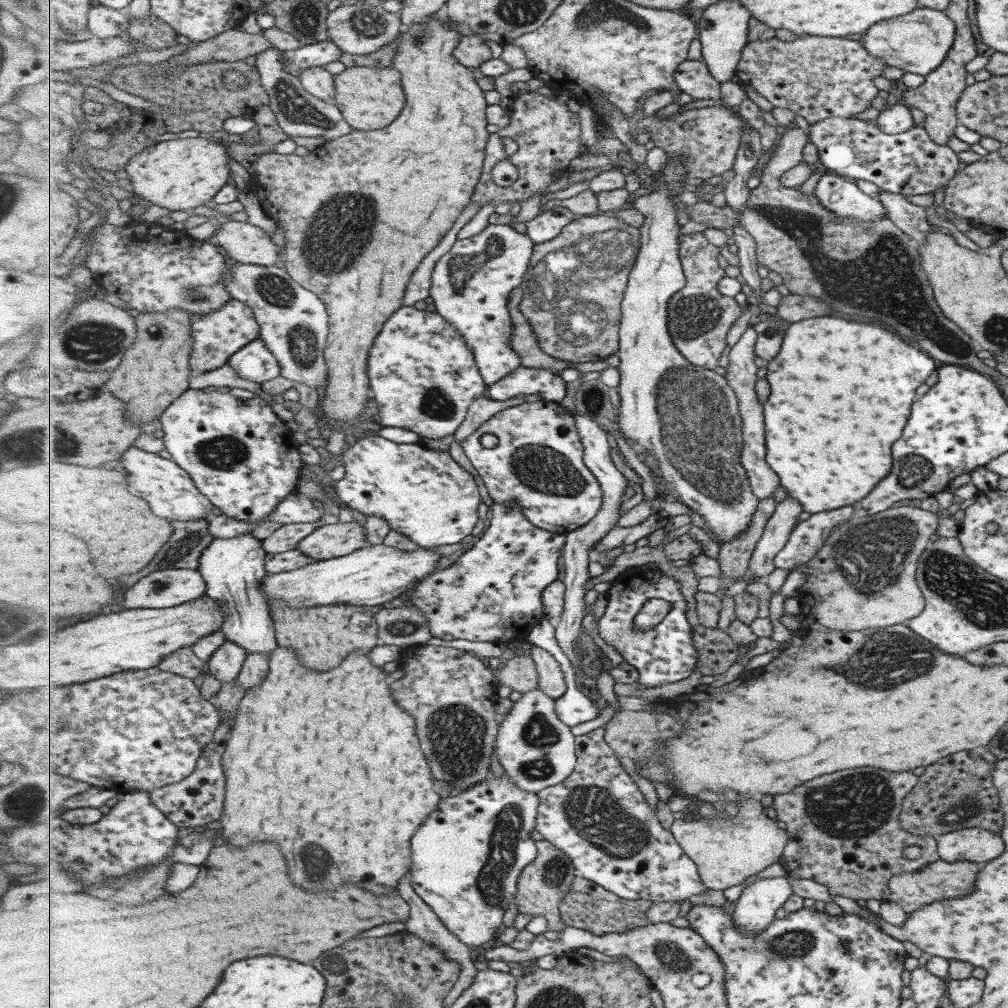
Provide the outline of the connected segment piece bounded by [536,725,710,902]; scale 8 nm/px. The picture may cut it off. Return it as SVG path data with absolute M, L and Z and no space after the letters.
M607 726L576 737L578 766L569 779L543 789L538 811L537 831L571 857L582 876L603 885L626 899L647 899L653 902L680 902L691 896L709 892L703 883L697 863L681 847L671 829L666 830L657 814L645 803L635 780L625 772L620 755L606 742Z

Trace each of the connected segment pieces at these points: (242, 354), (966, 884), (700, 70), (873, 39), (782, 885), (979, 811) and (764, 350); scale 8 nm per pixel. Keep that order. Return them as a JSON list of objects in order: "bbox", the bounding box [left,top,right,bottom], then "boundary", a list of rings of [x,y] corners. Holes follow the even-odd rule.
[{"bbox":[227,338,282,384],"boundary":[[[261,338],[233,354],[227,364],[241,377],[259,384],[277,378],[282,372],[282,365]]]},{"bbox":[887,859,983,913],"boundary":[[[939,859],[925,864],[919,870],[895,874],[895,876],[891,876],[890,880],[887,880],[889,900],[899,904],[906,913],[911,913],[919,907],[931,903],[931,901],[941,901],[941,899],[971,893],[975,875],[981,867],[983,864],[976,862],[955,861],[948,863]]]},{"bbox":[675,58,721,100],"boundary":[[[703,58],[682,62],[675,72],[675,80],[683,92],[695,99],[717,100],[721,97],[721,82],[711,74]]]},{"bbox":[859,6,953,76],"boundary":[[[920,6],[907,14],[871,24],[870,28],[863,32],[859,43],[863,44],[869,55],[883,61],[887,66],[925,76],[943,62],[947,50],[951,48],[953,36],[953,21],[949,20],[943,11]]]},{"bbox":[735,877,795,936],"boundary":[[[787,877],[765,878],[743,890],[743,896],[735,903],[735,926],[743,932],[759,936],[767,930],[777,912],[795,895],[795,889]]]},{"bbox":[898,750,1003,838],"boundary":[[[975,750],[957,752],[927,766],[923,776],[919,776],[919,782],[915,782],[915,786],[903,797],[898,815],[899,827],[911,834],[929,835],[934,838],[963,827],[1001,832],[1003,818],[998,808],[997,790],[991,782],[991,770],[991,764],[987,764]],[[963,796],[969,804],[967,810],[975,812],[969,820],[963,820]]]},{"bbox":[754,316,792,363],"boundary":[[[769,316],[759,318],[754,326],[758,333],[756,354],[765,362],[770,363],[779,354],[783,340],[785,340],[792,324],[779,318],[779,316]]]}]

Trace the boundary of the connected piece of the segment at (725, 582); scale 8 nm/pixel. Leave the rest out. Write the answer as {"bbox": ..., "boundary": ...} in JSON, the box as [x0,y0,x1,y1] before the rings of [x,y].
{"bbox":[716,497,778,589],"boundary":[[[772,497],[760,499],[760,502],[759,510],[753,515],[749,527],[735,539],[727,541],[727,544],[723,543],[721,552],[716,557],[723,569],[723,576],[720,579],[721,587],[728,589],[729,586],[733,586],[735,582],[739,581],[739,576],[749,573],[749,565],[755,547],[765,532],[770,516],[775,514],[778,504]]]}

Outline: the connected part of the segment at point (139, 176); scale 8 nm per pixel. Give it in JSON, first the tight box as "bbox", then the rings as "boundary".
{"bbox":[125,137,231,213],"boundary":[[[201,137],[176,138],[148,146],[135,154],[125,171],[133,192],[162,211],[188,213],[198,206],[213,203],[215,194],[231,180],[231,152],[221,141]]]}

